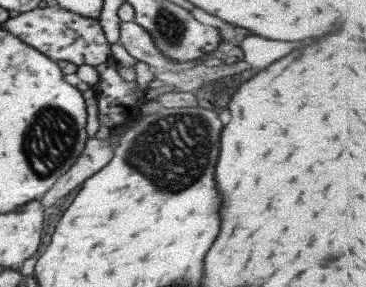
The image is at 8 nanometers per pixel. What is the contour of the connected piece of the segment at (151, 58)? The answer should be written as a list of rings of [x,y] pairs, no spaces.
[[[134,20],[131,22],[121,21],[119,43],[137,61],[140,60],[157,68],[165,68],[165,70],[173,70],[175,66],[177,69],[179,62],[175,62],[175,60],[161,54],[155,46],[153,38],[146,36],[144,28]]]

